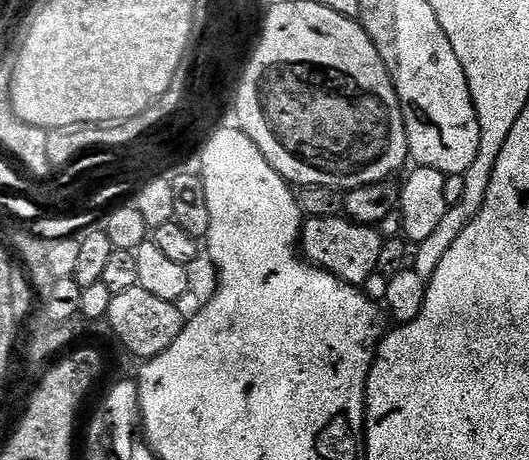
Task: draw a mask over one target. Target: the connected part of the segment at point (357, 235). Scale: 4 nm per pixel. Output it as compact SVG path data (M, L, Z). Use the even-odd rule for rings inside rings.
M313 217L305 220L300 236L300 251L315 267L332 273L353 287L362 287L370 278L375 278L380 249L384 242L378 227L365 227L362 223L351 223L345 217Z

